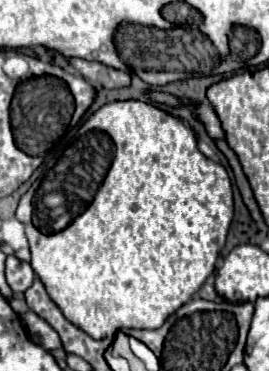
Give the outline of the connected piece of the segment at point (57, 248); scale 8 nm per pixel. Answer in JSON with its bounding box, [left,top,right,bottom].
[16,100,234,340]

